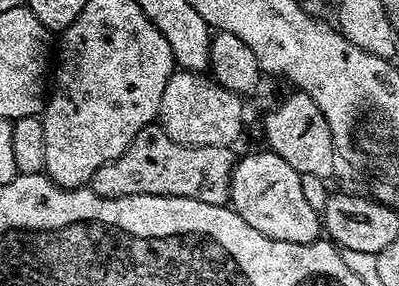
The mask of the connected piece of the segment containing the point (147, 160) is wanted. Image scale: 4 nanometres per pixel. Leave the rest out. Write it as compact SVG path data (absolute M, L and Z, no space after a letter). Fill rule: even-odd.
M158 123L145 126L133 142L113 162L101 166L97 174L93 174L90 182L91 191L104 198L117 198L119 196L180 196L193 198L197 202L226 205L231 199L231 172L235 169L236 153L231 153L228 146L201 146L190 148L188 144L178 144L165 134L165 130Z

